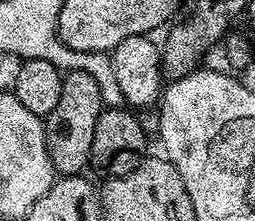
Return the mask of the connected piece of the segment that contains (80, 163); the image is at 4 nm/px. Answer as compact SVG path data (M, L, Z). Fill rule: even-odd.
M71 69L64 74L61 98L53 113L45 117L49 157L60 176L83 175L88 170L93 149L93 133L97 130L97 117L101 117L105 110L103 95L105 91L100 87L98 78L89 72Z

